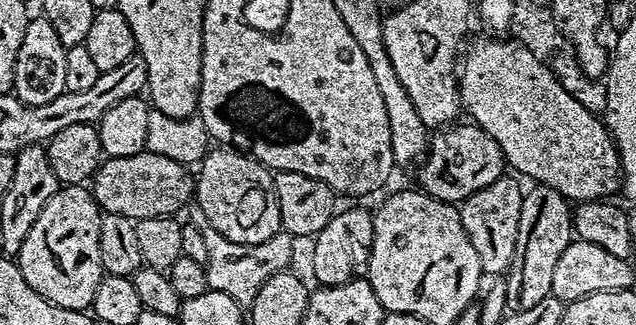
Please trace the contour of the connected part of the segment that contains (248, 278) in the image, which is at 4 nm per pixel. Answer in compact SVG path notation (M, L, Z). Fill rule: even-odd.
M207 225L201 226L200 232L208 250L206 270L209 288L218 293L226 293L226 297L234 297L234 301L238 301L241 305L251 305L264 282L291 264L288 262L292 259L294 239L287 233L277 233L258 245L242 245L222 237L218 229Z

